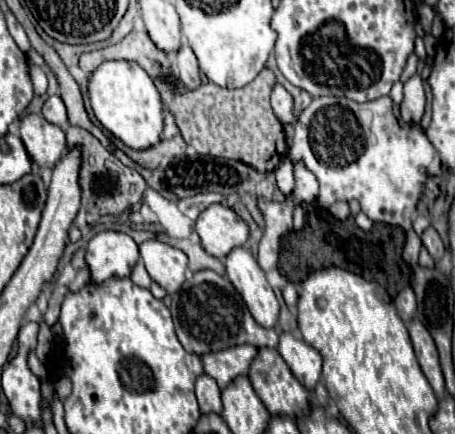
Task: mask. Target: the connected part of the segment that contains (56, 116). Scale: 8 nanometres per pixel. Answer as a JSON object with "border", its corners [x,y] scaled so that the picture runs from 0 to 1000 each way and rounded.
{"border":[[[110,221],[97,244],[92,244],[92,267],[110,281],[110,286],[141,286],[149,272],[145,272],[145,249],[141,249],[141,235],[132,221]]]}

